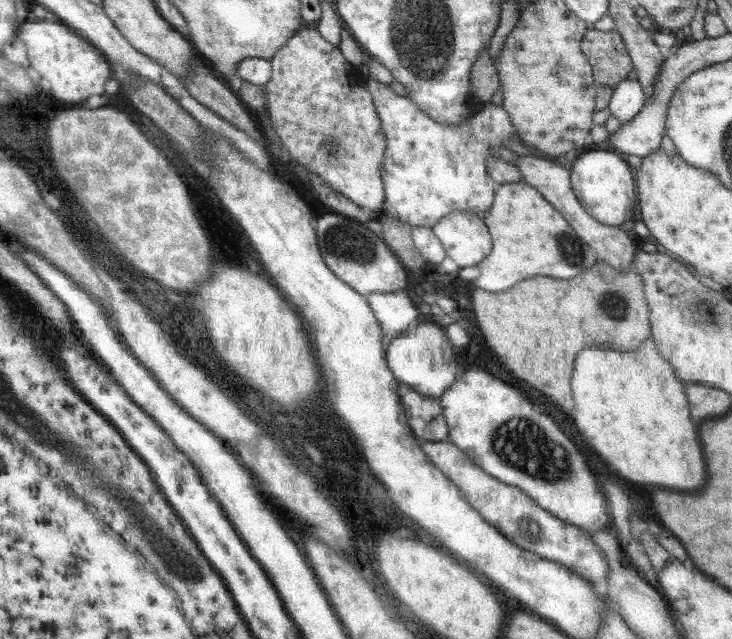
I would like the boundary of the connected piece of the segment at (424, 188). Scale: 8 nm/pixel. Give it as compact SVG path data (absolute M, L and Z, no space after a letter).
M376 79L362 80L365 88L376 92L380 116L384 116L386 159L383 160L383 180L386 202L382 210L413 226L432 228L452 211L474 211L482 218L495 202L498 182L490 175L490 148L503 146L504 140L518 138L518 129L510 113L491 102L470 119L455 127L440 124L429 117L412 99L400 96Z

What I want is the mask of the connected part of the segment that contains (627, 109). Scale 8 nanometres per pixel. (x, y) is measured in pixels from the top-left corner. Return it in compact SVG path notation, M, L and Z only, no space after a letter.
M626 78L613 88L613 94L609 100L608 110L621 123L629 123L646 102L647 96L638 79Z

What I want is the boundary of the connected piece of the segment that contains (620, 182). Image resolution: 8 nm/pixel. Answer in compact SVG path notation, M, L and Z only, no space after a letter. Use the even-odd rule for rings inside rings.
M598 146L596 150L589 148L579 153L580 158L569 166L572 190L576 193L580 204L600 224L614 227L628 227L630 218L634 217L634 208L639 204L636 200L637 186L634 186L634 172L622 158L622 154Z

